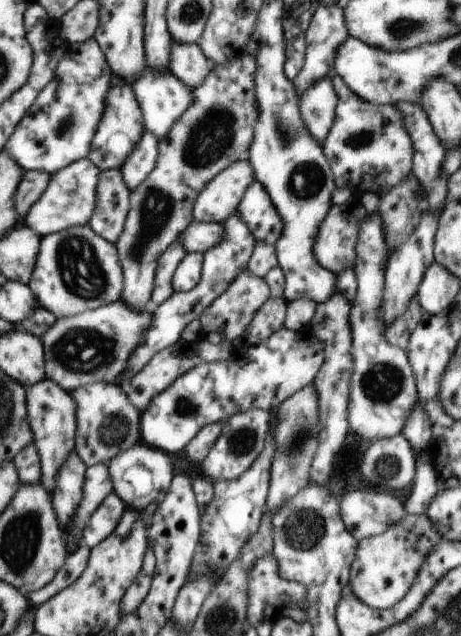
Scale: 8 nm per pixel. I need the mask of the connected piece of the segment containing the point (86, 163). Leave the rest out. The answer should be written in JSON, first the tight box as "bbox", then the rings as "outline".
{"bbox":[24,158,101,238],"outline":[[[88,158],[78,160],[60,172],[50,174],[51,180],[47,190],[24,217],[25,225],[35,230],[41,238],[68,228],[89,225],[95,209],[98,208],[98,187],[101,174],[99,166]]]}

